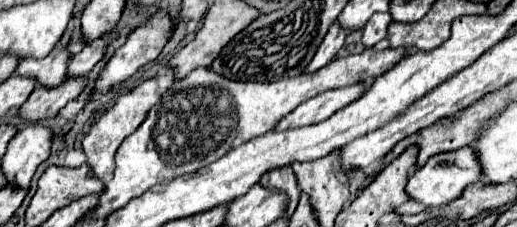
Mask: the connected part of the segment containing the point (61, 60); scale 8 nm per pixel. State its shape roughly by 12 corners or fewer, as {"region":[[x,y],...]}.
{"region":[[54,49],[44,59],[20,61],[16,75],[38,85],[64,81],[70,53]]}

